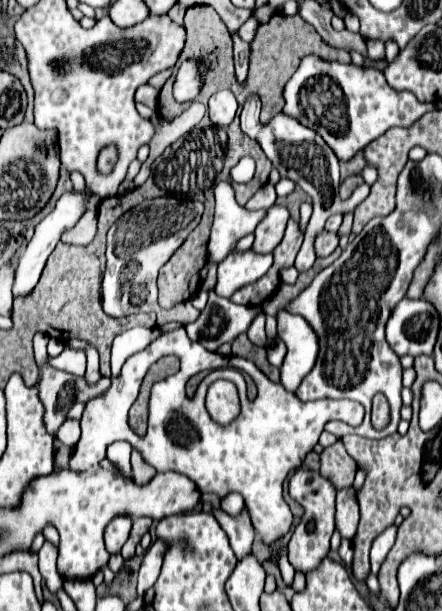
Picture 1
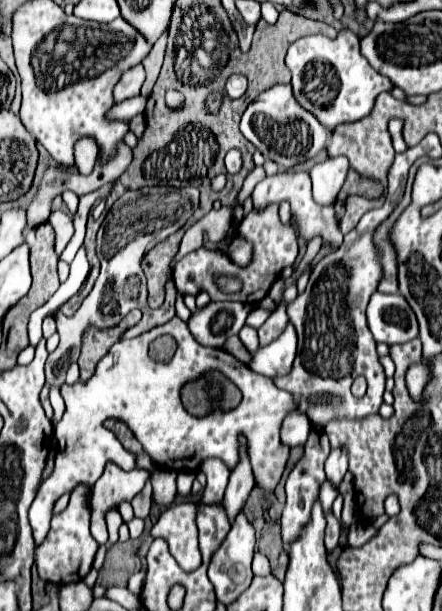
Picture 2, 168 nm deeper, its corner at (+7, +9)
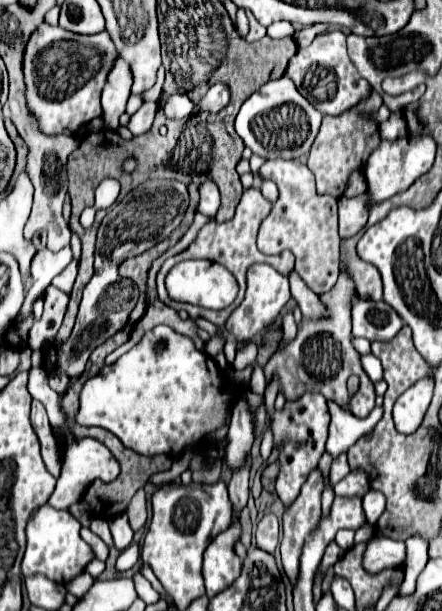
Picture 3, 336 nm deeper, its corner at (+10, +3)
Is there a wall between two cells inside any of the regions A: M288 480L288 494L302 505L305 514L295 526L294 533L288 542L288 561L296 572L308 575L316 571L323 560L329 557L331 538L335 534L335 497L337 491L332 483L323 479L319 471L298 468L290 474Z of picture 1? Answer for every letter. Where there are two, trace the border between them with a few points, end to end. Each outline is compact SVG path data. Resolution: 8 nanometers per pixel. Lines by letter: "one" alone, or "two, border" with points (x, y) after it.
A: one

